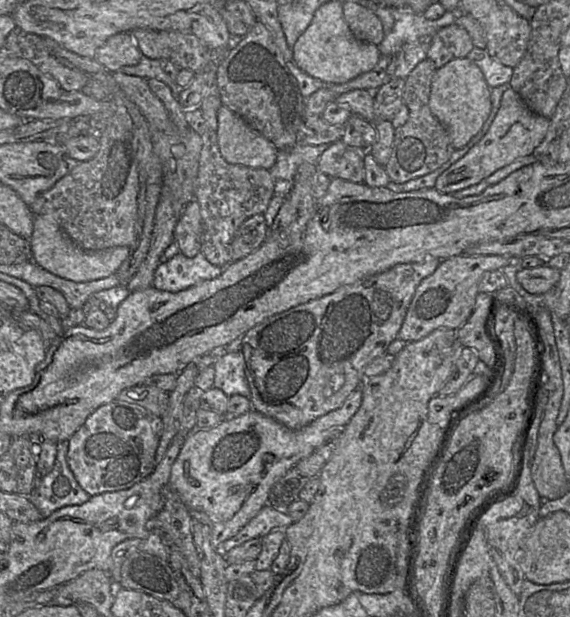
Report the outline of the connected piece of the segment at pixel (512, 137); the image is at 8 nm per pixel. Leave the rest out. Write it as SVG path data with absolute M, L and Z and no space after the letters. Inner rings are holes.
M511 87L502 96L500 107L482 139L457 162L438 176L434 188L445 194L476 185L495 171L530 155L543 141L550 120L531 111Z

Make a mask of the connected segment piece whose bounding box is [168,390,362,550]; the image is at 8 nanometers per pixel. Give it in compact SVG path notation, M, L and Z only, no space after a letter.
M355 390L345 400L345 402L342 404L341 407L317 418L316 420L312 421L311 423L300 429L290 429L281 424L280 422L276 421L275 419L265 416L264 414L254 409L238 417L226 417L222 422L220 422L218 425L210 429L196 428L194 429L194 431L189 433L185 439L185 442L179 452L179 455L172 466L168 486L171 490L174 490L179 495L180 499L186 505L189 512L199 511L205 513L208 516L211 522L211 529L212 529L211 544L213 548L217 550L218 546L222 542L232 538L236 533L238 533L238 531L242 527L244 527L254 516L256 516L264 506L268 504L269 494L275 483L281 477L283 477L286 474L286 472L297 462L314 453L330 432L340 430L341 428L345 427L346 424L354 416L354 414L358 411L361 403L362 403L362 391Z

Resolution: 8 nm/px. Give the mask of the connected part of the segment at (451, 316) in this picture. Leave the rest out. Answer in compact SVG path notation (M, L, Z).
M466 254L441 260L434 273L424 278L417 286L397 338L414 342L439 328L458 330L474 311L476 296L479 293L478 285L484 273L502 270L512 261L515 260L501 255Z

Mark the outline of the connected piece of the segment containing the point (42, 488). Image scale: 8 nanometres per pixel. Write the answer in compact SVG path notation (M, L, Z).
M68 441L57 443L56 460L52 470L47 475L42 478L38 477L36 469L35 488L27 497L39 510L43 519L65 506L82 505L91 498L91 495L79 485L67 463L68 447Z

